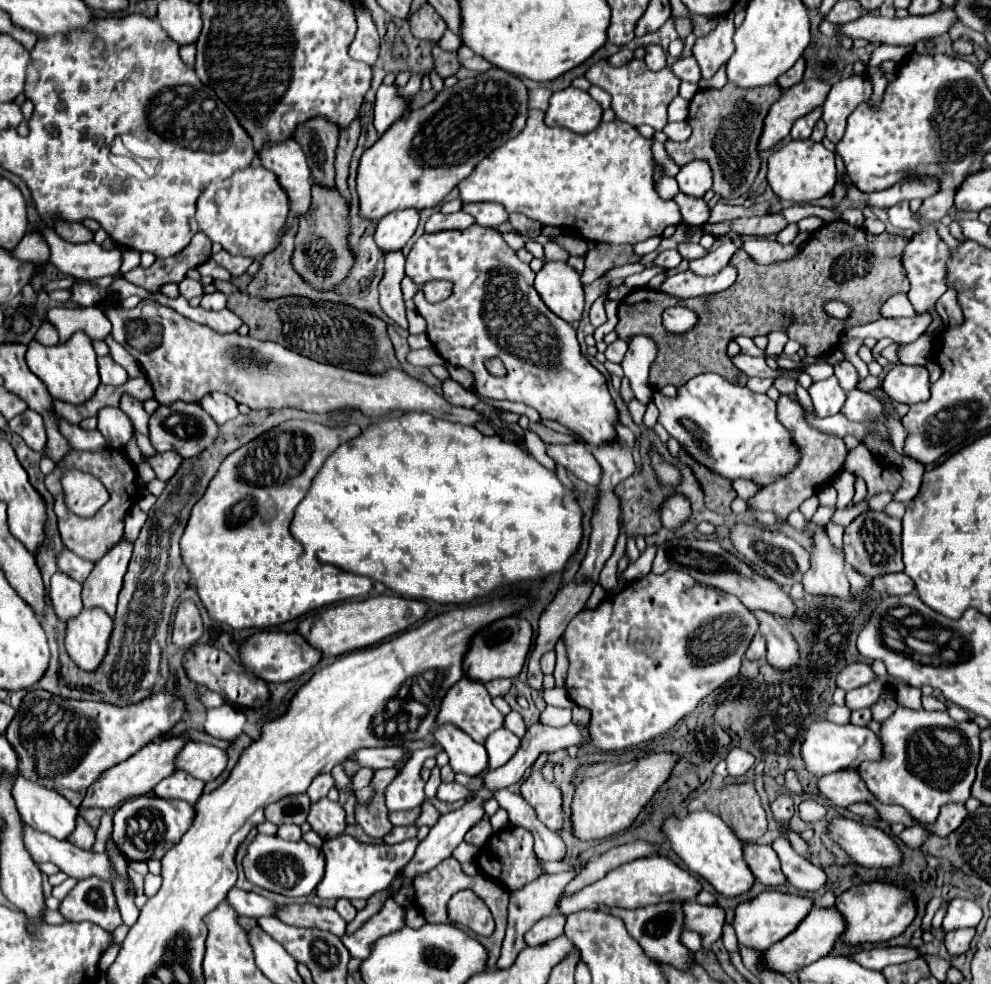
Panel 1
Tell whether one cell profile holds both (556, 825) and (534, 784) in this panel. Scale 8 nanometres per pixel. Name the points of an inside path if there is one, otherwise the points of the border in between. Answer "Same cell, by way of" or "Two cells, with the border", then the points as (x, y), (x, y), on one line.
Same cell, by way of (550, 803)

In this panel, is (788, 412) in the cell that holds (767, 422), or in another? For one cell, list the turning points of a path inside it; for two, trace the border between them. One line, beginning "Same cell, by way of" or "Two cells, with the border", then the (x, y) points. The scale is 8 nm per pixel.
Two cells, with the border (785, 474), (791, 472), (791, 469), (794, 469), (794, 466), (798, 463), (799, 452), (794, 443), (791, 443), (790, 432), (778, 422), (776, 402)

